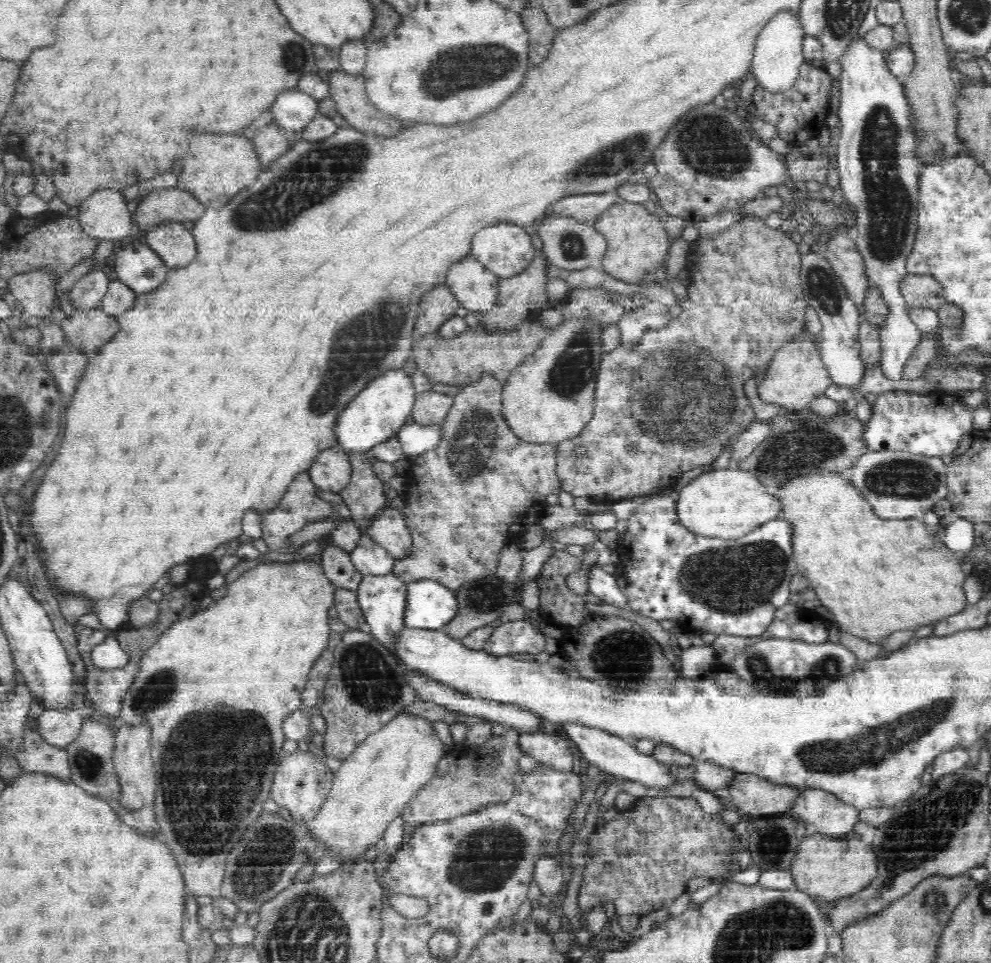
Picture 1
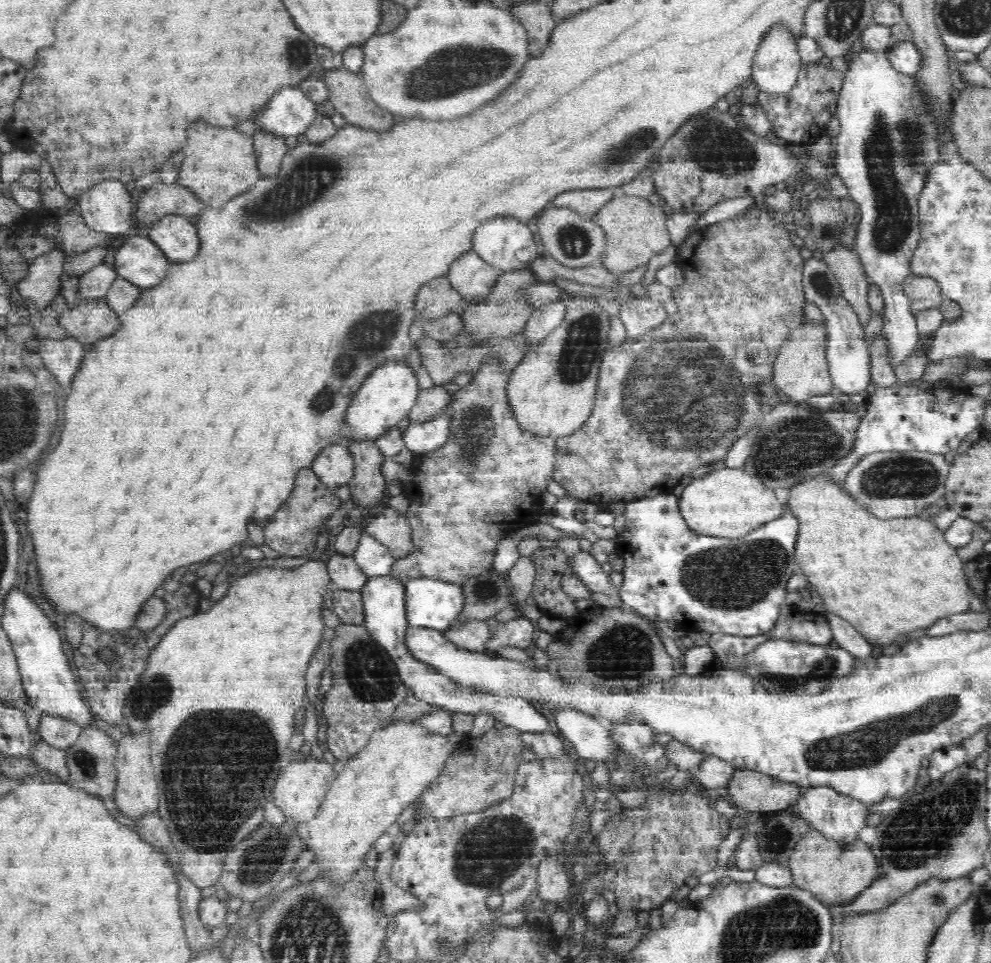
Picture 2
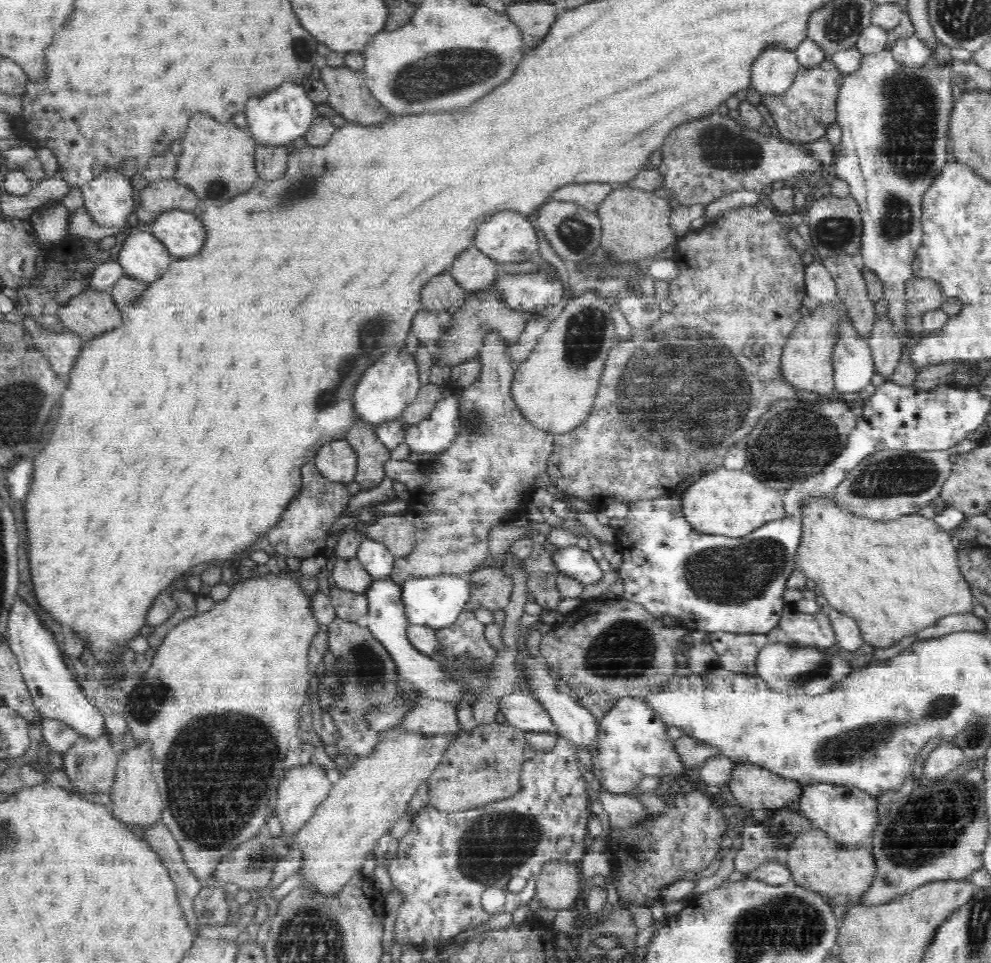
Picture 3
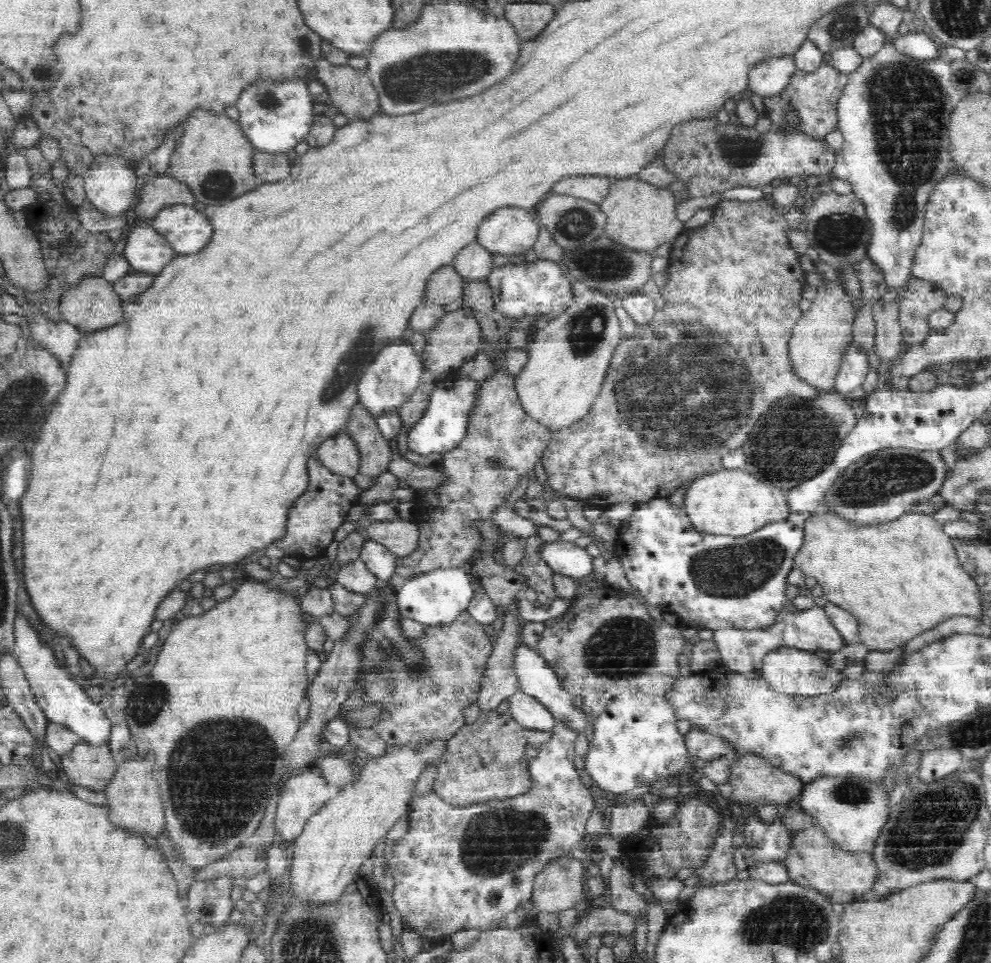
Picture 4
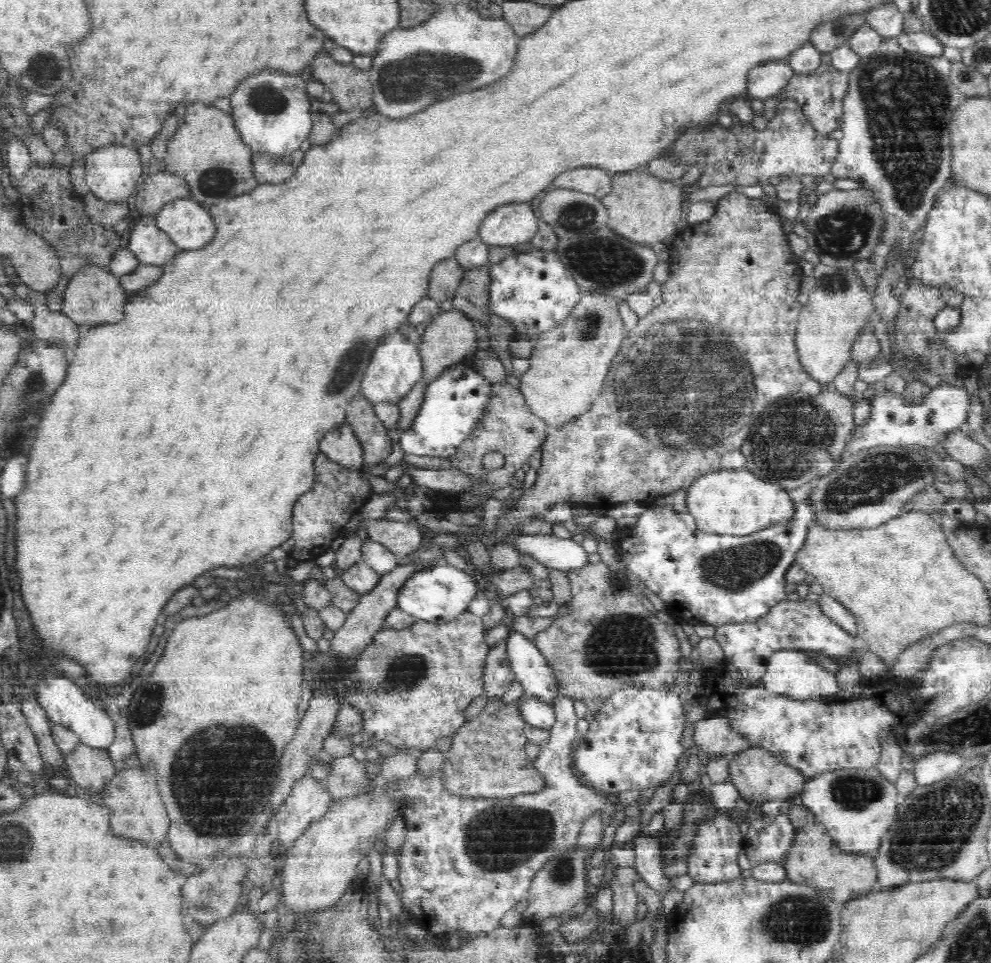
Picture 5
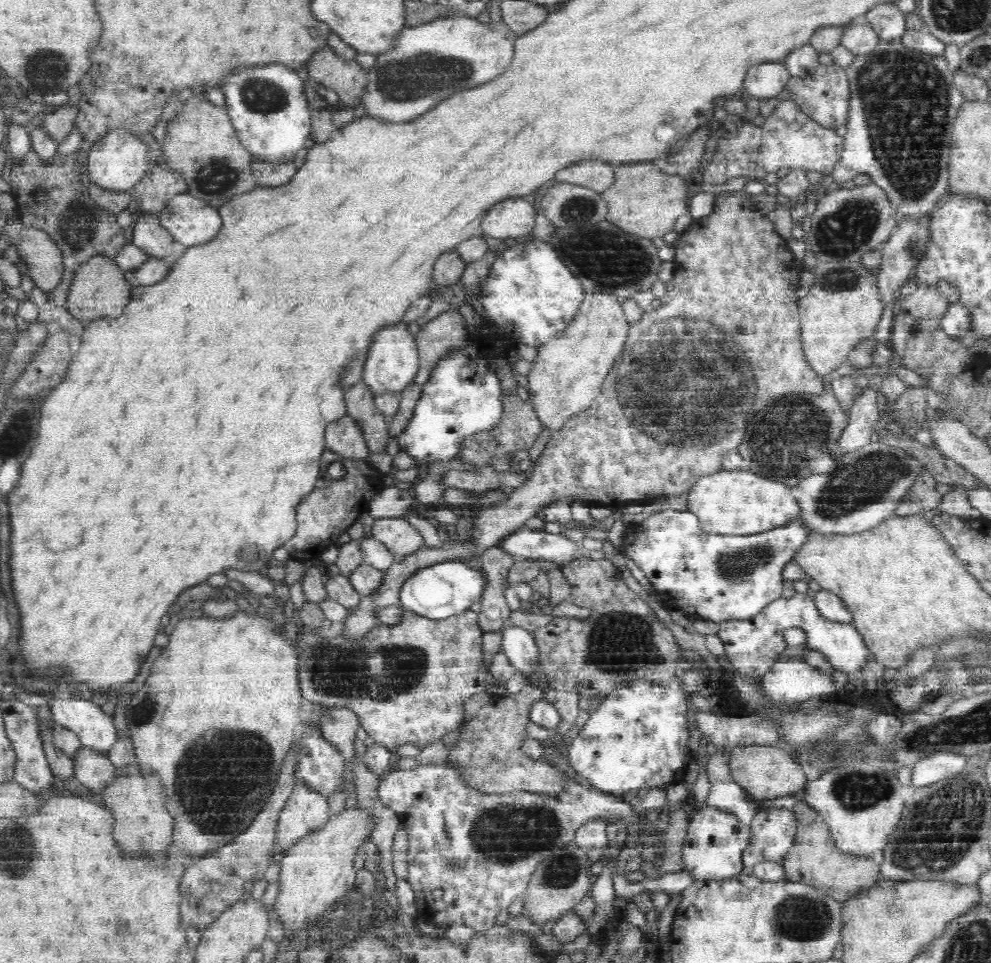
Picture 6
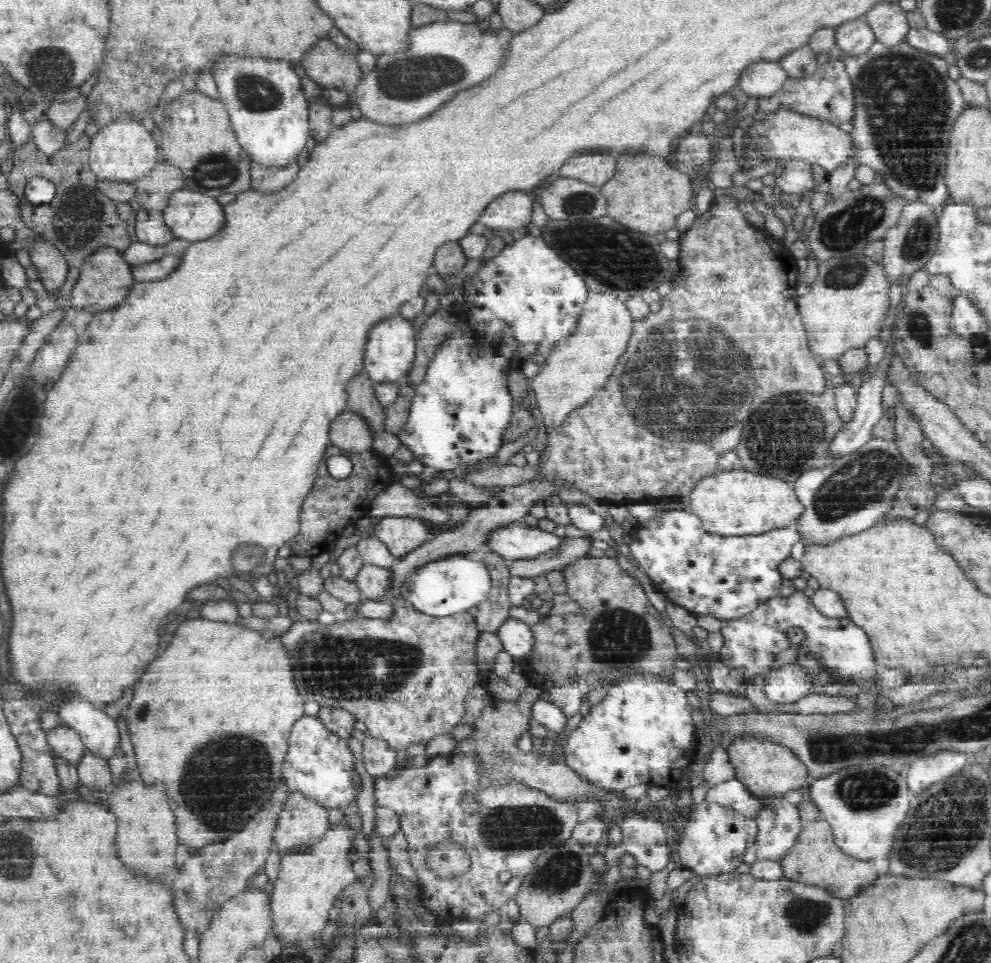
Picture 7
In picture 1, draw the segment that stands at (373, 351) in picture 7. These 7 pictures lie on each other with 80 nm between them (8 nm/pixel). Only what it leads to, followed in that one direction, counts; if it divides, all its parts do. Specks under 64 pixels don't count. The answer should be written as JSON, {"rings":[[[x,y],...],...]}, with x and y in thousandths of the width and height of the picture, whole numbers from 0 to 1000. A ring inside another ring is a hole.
{"rings":[[[404,382],[390,383],[368,400],[367,405],[342,430],[339,440],[341,463],[353,472],[372,469],[383,459],[401,453],[404,443],[413,437],[421,409],[415,389]]]}

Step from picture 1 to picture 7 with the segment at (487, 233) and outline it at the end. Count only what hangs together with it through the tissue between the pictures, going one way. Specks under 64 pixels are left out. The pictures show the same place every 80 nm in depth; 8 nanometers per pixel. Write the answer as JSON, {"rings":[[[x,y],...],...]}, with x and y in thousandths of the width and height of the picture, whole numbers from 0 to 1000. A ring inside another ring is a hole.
{"rings":[[[514,196],[513,199],[501,204],[488,220],[483,231],[494,239],[517,240],[527,243],[537,240],[537,200],[528,196]]]}

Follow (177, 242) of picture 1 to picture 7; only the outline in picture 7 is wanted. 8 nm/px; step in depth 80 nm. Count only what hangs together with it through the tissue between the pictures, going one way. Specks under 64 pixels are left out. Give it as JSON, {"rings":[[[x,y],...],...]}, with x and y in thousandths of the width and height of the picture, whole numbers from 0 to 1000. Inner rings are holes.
{"rings":[[[190,195],[176,198],[161,223],[177,247],[192,252],[216,245],[228,228],[225,214],[217,205]]]}

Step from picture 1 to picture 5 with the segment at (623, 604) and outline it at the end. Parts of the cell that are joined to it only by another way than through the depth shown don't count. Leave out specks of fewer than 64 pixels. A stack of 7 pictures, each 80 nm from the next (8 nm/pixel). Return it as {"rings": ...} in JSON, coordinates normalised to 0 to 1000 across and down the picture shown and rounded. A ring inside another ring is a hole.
{"rings":[[[520,555],[514,563],[525,575],[537,576],[555,592],[573,594],[574,591],[586,590],[593,586],[593,574],[586,565],[577,560],[567,561],[559,555],[540,556]]]}

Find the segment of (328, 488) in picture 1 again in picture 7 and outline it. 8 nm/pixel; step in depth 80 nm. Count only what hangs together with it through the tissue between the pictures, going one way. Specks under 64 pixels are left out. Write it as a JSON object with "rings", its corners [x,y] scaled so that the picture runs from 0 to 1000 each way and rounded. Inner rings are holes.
{"rings":[[[348,425],[343,432],[340,432],[334,438],[332,459],[347,466],[347,469],[367,469],[369,466],[375,465],[375,458],[376,454],[374,453],[373,441],[370,440],[369,433],[363,431],[362,428],[355,425]]]}

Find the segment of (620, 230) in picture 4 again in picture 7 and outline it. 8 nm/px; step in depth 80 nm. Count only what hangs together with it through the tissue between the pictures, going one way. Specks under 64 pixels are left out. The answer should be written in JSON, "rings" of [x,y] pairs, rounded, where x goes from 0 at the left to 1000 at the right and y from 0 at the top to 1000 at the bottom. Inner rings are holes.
{"rings":[[[658,159],[624,162],[622,179],[605,194],[607,204],[613,208],[614,224],[644,241],[670,242],[681,235],[685,222],[700,214],[696,185]]]}

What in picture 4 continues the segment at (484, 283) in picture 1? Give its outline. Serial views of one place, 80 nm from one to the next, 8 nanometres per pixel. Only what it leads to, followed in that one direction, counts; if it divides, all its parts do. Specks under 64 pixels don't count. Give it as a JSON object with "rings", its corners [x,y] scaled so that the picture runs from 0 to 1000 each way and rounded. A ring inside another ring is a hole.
{"rings":[[[478,249],[462,262],[456,274],[469,294],[491,293],[498,278],[497,264]]]}

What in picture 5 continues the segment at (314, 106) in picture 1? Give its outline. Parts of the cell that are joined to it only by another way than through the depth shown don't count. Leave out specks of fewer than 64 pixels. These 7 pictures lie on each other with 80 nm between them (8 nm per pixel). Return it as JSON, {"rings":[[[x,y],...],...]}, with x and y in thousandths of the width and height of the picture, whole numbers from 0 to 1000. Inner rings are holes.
{"rings":[[[264,72],[252,77],[231,100],[234,104],[235,125],[246,150],[256,159],[291,166],[316,133],[313,101],[310,99],[311,80],[282,72]]]}

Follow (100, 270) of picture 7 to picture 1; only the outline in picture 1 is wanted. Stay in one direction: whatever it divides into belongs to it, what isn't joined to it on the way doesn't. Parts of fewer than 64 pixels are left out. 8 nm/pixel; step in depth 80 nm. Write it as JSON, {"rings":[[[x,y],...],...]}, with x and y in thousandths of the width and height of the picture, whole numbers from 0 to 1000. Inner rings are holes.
{"rings":[[[102,319],[63,329],[62,340],[70,360],[81,363],[87,372],[94,370],[121,343],[120,333]]]}

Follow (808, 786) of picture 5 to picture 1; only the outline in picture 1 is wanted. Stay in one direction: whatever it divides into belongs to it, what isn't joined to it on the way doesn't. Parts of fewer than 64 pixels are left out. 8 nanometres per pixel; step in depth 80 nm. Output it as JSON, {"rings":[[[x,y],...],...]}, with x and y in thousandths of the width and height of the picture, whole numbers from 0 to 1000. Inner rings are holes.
{"rings":[[[829,818],[813,819],[802,831],[799,843],[818,862],[841,870],[861,868],[862,856],[867,853],[868,841],[854,835],[847,828]]]}

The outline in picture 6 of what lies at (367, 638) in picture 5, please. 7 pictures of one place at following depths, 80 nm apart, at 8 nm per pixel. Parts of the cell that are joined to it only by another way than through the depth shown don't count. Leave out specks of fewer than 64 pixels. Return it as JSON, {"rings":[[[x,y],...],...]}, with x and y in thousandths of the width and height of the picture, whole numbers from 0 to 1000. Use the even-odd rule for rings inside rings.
{"rings":[[[753,199],[724,202],[718,222],[699,228],[677,255],[681,260],[680,285],[679,290],[672,294],[672,304],[666,309],[667,317],[650,324],[648,330],[635,341],[631,362],[622,372],[622,378],[618,380],[614,395],[608,398],[605,411],[593,424],[577,431],[565,447],[556,448],[555,456],[542,478],[543,484],[537,487],[537,495],[529,504],[521,505],[519,513],[515,513],[509,523],[491,525],[492,530],[488,530],[480,540],[474,565],[452,565],[447,557],[450,569],[435,570],[428,567],[410,576],[409,583],[391,590],[378,617],[367,619],[345,647],[347,660],[367,660],[367,656],[384,648],[384,644],[379,641],[380,634],[403,626],[405,609],[422,591],[450,582],[467,582],[477,579],[478,575],[486,575],[494,567],[505,566],[519,550],[530,546],[527,542],[539,538],[557,521],[577,523],[583,520],[621,528],[635,521],[651,523],[666,516],[694,512],[702,503],[700,498],[729,487],[730,475],[749,461],[749,444],[753,444],[751,440],[767,424],[795,407],[827,409],[835,404],[836,394],[827,390],[815,378],[810,364],[806,309],[803,306],[807,298],[809,271],[802,269],[796,261],[794,250],[783,242],[775,223],[768,222],[763,213],[759,213],[757,202]],[[634,426],[638,428],[638,438],[642,438],[650,451],[632,436]]]}

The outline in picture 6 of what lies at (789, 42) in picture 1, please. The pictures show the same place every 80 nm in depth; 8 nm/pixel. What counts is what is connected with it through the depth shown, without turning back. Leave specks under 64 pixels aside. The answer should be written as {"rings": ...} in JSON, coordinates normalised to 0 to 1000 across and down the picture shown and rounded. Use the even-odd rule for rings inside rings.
{"rings":[[[777,63],[758,69],[753,75],[750,94],[756,101],[773,103],[785,100],[798,82],[791,64]]]}

